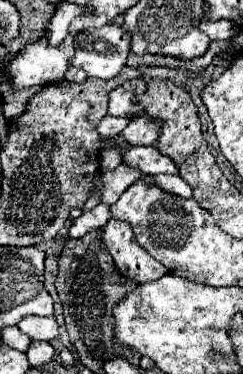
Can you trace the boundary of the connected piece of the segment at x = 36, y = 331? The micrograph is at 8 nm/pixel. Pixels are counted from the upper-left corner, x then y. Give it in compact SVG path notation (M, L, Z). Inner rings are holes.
M29 316L23 318L17 324L31 340L45 340L51 342L59 336L59 326L55 318L41 318L41 316Z

